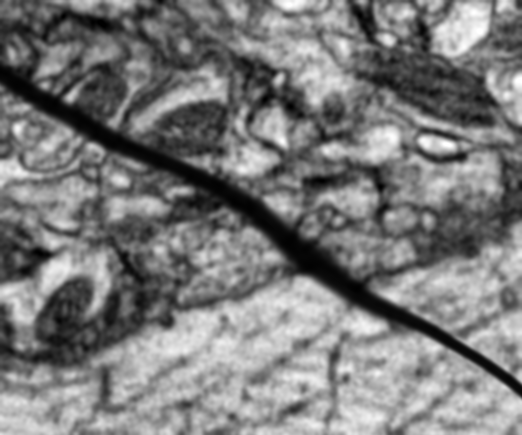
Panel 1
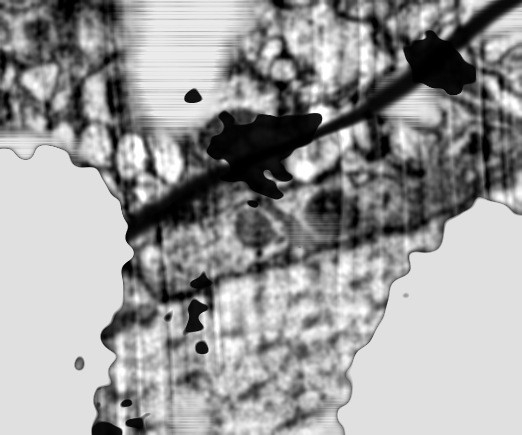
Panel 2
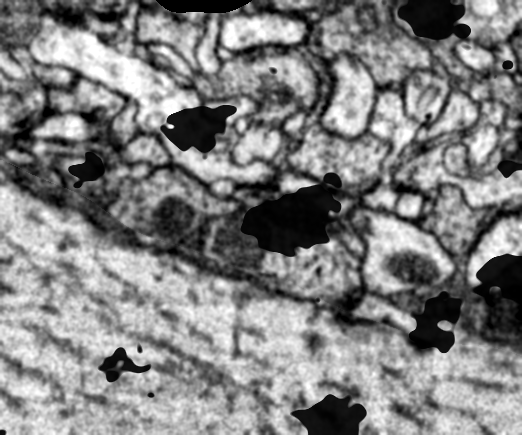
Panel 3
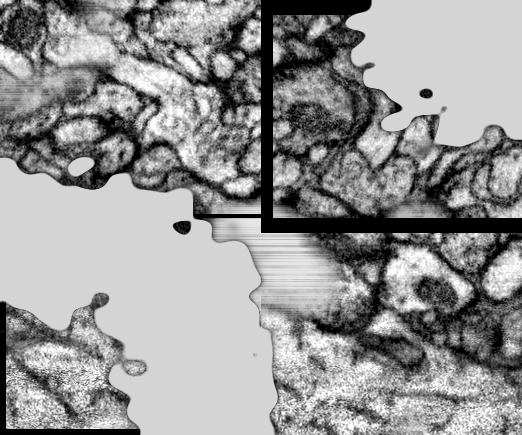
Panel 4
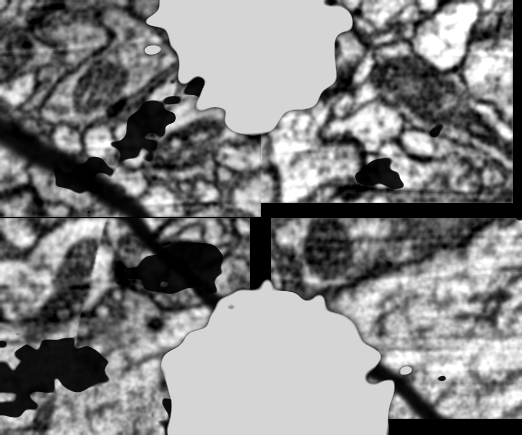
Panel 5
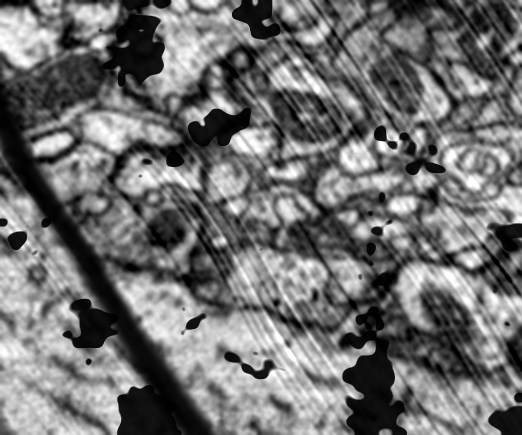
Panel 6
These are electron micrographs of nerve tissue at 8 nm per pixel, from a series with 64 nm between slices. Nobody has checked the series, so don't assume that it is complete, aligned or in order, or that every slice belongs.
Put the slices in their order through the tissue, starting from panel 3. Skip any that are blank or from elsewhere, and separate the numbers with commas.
3, 4, 2, 5, 6, 1

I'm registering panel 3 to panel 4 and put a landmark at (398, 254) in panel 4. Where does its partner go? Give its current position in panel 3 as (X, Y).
(385, 234)

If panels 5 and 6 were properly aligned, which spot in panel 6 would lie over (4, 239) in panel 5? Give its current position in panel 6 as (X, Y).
(515, 277)

